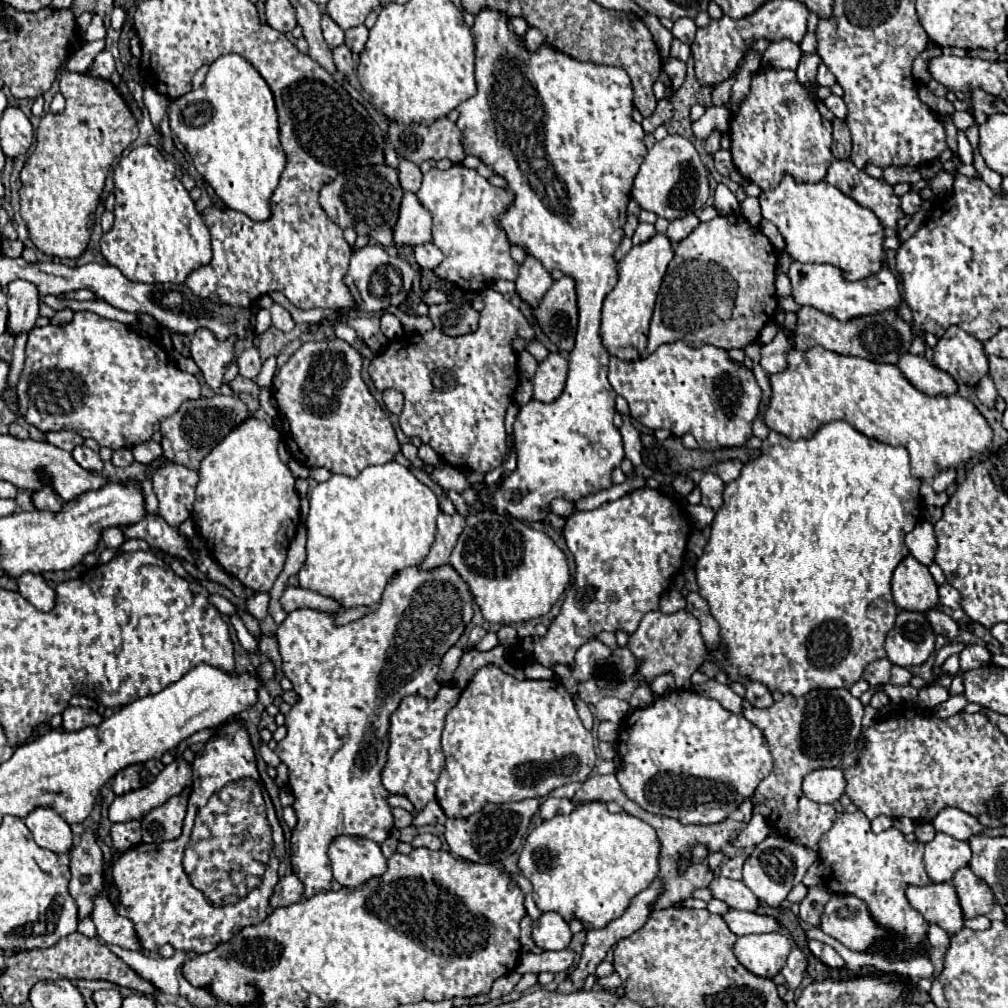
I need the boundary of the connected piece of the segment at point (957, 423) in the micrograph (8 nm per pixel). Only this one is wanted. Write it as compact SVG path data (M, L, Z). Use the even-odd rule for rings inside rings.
M812 347L810 351L796 351L796 349L790 351L788 369L772 375L770 379L772 379L772 401L764 415L764 421L772 431L792 441L798 441L812 437L824 423L842 419L850 423L856 431L864 433L866 437L878 439L894 447L898 445L906 447L910 453L912 475L922 481L934 479L940 471L964 467L966 461L970 461L978 453L984 453L992 445L992 427L968 399L960 395L928 397L926 393L912 387L896 365L878 365L868 359L844 357L824 347Z

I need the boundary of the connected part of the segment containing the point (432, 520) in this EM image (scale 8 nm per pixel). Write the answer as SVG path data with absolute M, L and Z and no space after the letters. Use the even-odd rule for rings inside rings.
M396 461L366 467L356 479L332 475L326 483L318 483L310 493L310 511L306 517L306 561L298 571L300 587L338 601L344 609L366 605L374 607L392 577L406 567L424 561L436 537L436 517L440 513L436 495L420 483L410 469Z

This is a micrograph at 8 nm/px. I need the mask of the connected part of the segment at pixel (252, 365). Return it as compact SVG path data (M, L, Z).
M256 347L246 349L246 351L240 355L238 365L240 365L240 375L242 375L242 377L256 377L256 375L260 373L260 367L262 367L260 351L258 351Z

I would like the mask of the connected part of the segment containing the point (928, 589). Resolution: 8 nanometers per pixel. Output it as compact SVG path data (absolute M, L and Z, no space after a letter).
M906 555L892 575L894 603L906 611L928 611L938 605L938 585L926 565Z

